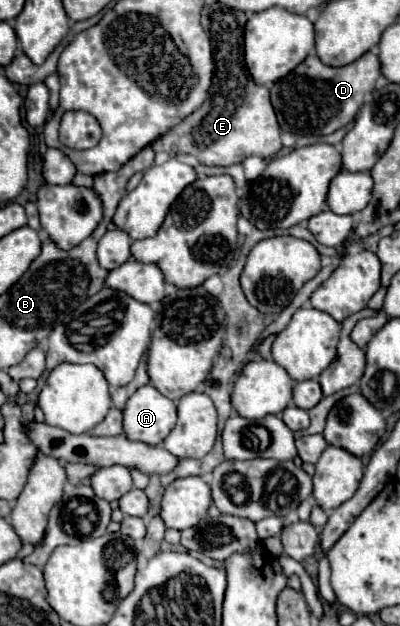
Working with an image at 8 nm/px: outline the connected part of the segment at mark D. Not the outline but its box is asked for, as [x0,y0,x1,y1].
[270,53,380,135]

